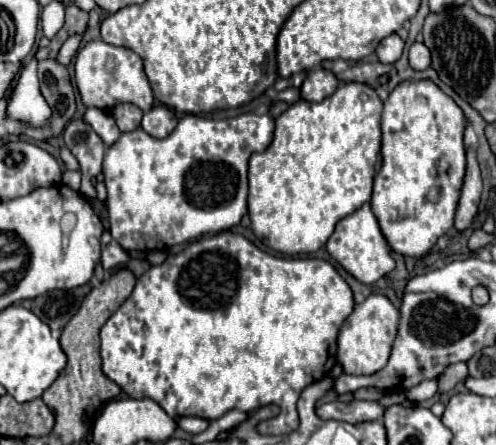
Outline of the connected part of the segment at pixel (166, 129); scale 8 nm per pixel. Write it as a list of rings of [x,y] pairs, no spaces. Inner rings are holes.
[[[155,105],[149,113],[143,115],[141,127],[151,137],[163,139],[163,137],[167,137],[177,127],[177,121],[179,119],[177,119],[177,115],[171,109],[167,109],[165,105]]]

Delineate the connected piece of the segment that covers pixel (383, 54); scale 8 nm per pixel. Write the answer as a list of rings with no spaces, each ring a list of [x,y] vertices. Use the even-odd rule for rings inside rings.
[[[397,33],[385,37],[379,43],[379,47],[377,47],[375,53],[377,53],[377,57],[379,57],[381,63],[395,63],[401,57],[401,53],[403,53],[403,41],[401,41],[401,37]]]

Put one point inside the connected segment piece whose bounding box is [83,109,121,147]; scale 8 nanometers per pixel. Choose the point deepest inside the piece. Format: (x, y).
(101, 122)

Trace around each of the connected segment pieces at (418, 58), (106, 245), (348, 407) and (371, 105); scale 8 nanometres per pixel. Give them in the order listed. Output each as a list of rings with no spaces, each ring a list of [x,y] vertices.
[[[413,43],[409,49],[409,63],[413,69],[425,69],[431,65],[431,51],[425,43]]]
[[[107,231],[101,237],[101,249],[103,249],[103,253],[101,253],[101,265],[103,265],[105,271],[111,271],[113,267],[129,261],[129,255],[125,253],[125,249],[119,243],[115,243],[111,233],[107,233]]]
[[[351,401],[351,403],[323,403],[317,409],[317,415],[321,419],[335,419],[345,423],[361,423],[361,421],[375,421],[383,417],[383,407],[375,401]]]
[[[345,81],[321,103],[297,101],[275,119],[271,145],[249,159],[249,217],[257,239],[285,255],[315,253],[331,237],[335,225],[371,199],[373,173],[381,151],[383,103],[367,83]]]

